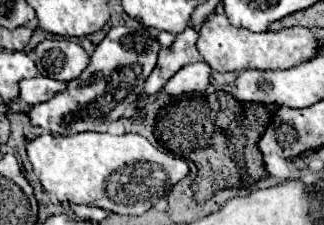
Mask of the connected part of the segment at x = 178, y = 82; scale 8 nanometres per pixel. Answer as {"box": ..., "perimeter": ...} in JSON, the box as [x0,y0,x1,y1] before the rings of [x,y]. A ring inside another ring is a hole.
{"box":[164,62,212,96],"perimeter":[[[204,62],[188,64],[180,68],[176,76],[172,76],[172,80],[168,80],[168,84],[164,86],[164,92],[168,96],[180,96],[188,92],[206,92],[210,84],[210,72],[212,70]]]}

